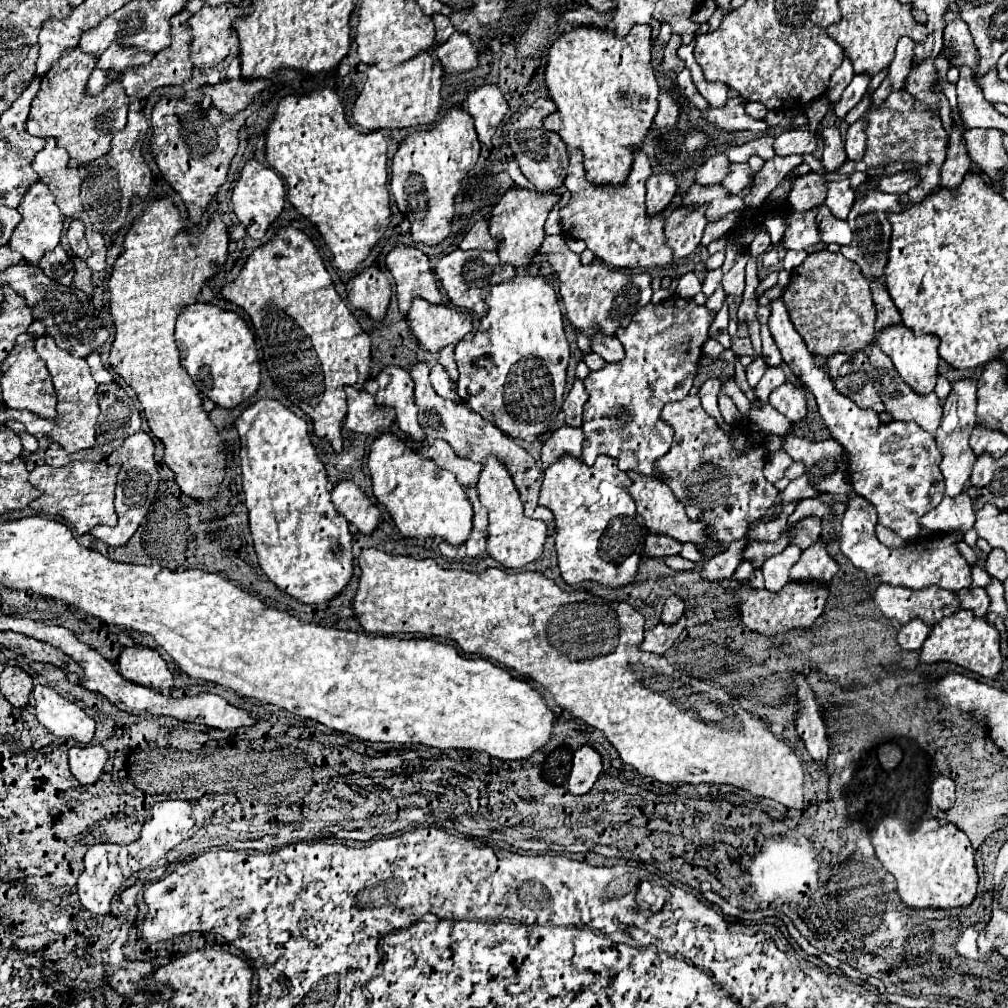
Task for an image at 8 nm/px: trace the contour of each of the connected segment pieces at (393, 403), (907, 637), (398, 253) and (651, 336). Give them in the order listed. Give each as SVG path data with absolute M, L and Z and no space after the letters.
M389 365L383 367L373 381L379 385L375 393L375 401L379 405L387 405L395 409L399 429L417 441L423 439L425 433L417 421L417 407L413 403L411 375L403 367Z
M915 617L915 619L907 621L905 625L901 625L897 641L899 641L901 649L911 649L911 651L915 649L915 651L919 651L927 635L929 635L929 625L925 625L921 619Z
M397 243L385 257L397 287L399 309L405 315L413 297L421 297L429 303L441 303L435 273L429 265L429 257L415 245Z
M675 295L661 303L647 303L643 309L639 309L633 315L627 327L619 327L615 331L615 337L623 343L625 357L617 363L605 363L603 369L589 371L589 375L583 379L589 399L583 407L581 429L585 433L585 441L583 441L581 459L587 465L593 465L595 457L603 453L615 459L619 457L623 471L635 469L643 475L657 477L657 473L653 471L653 461L663 457L673 441L673 429L669 423L661 419L661 411L669 401L679 401L685 395L689 395L701 359L703 343L707 341L707 331L713 319L715 313L709 311L705 305L697 305L693 299L681 299Z

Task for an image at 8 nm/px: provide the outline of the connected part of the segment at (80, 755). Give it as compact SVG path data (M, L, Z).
M75 745L69 749L69 769L79 783L95 783L101 775L109 753L103 745Z

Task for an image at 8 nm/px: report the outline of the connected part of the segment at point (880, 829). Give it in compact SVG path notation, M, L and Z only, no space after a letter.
M883 817L871 831L871 843L879 863L895 877L901 901L909 907L957 907L969 905L977 893L977 871L973 863L973 847L967 835L953 823L941 823L937 819L923 819L917 829L909 829L899 817Z

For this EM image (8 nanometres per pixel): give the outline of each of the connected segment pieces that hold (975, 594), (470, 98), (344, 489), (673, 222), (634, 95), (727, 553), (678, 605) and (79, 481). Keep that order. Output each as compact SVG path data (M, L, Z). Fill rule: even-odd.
M969 587L969 589L959 589L955 593L955 597L959 599L959 603L963 605L963 609L971 609L975 615L985 617L987 615L987 607L989 607L989 597L985 593L983 587Z
M493 83L477 85L469 91L463 107L475 121L475 131L479 135L479 141L489 147L495 127L501 123L503 115L507 113L507 103L503 99L503 93Z
M339 481L331 489L331 501L339 513L361 533L371 533L379 521L379 509L353 481Z
M703 205L693 207L675 207L671 215L665 221L665 235L667 235L667 245L673 249L673 255L677 259L687 257L689 253L695 251L695 247L701 241L703 229L707 225Z
M575 25L571 31L563 33L549 49L545 83L549 97L557 105L557 111L545 117L545 127L559 133L567 143L567 149L581 149L583 163L587 171L587 181L591 183L623 183L633 161L633 147L641 147L657 113L659 87L651 69L651 27L633 25L627 37L617 37L613 31L595 25Z
M745 535L743 539L737 539L733 543L729 543L729 547L719 553L719 557L713 557L705 563L703 567L703 577L705 579L715 579L715 581L723 581L723 579L729 579L735 569L739 567L739 563L743 561L741 555L743 555L743 543L749 541L749 535Z
M671 595L665 605L663 605L663 615L661 615L661 621L663 623L675 623L685 611L685 603L679 595Z
M71 461L63 467L51 467L51 465L39 465L29 473L29 481L35 487L43 487L43 493L39 499L35 499L29 507L37 513L45 515L59 515L63 517L77 535L83 535L91 531L95 525L115 525L115 509L113 509L113 497L115 497L115 481L117 481L119 467L111 467L105 461L89 463L89 461Z

